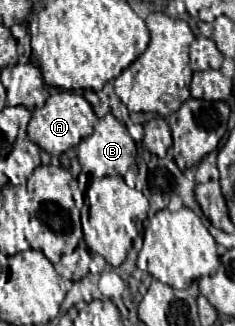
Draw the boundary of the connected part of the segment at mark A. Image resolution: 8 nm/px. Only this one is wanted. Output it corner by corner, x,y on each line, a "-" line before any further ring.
60,90
56,94
52,94
42,108
36,108
32,112
32,118
28,124
28,138
32,142
36,142
42,150
46,150
48,154
62,154
68,148
78,145
88,134
92,134
96,120
98,118
96,118
90,102
84,96
80,96
76,92

